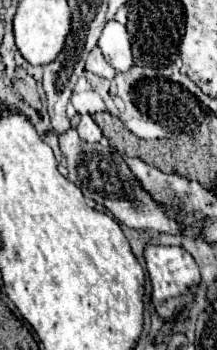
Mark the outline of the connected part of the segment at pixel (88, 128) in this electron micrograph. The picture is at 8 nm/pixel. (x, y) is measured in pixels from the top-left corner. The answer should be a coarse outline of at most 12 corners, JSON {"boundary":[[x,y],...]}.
{"boundary":[[86,114],[78,124],[78,134],[86,142],[100,142],[98,124]]}

